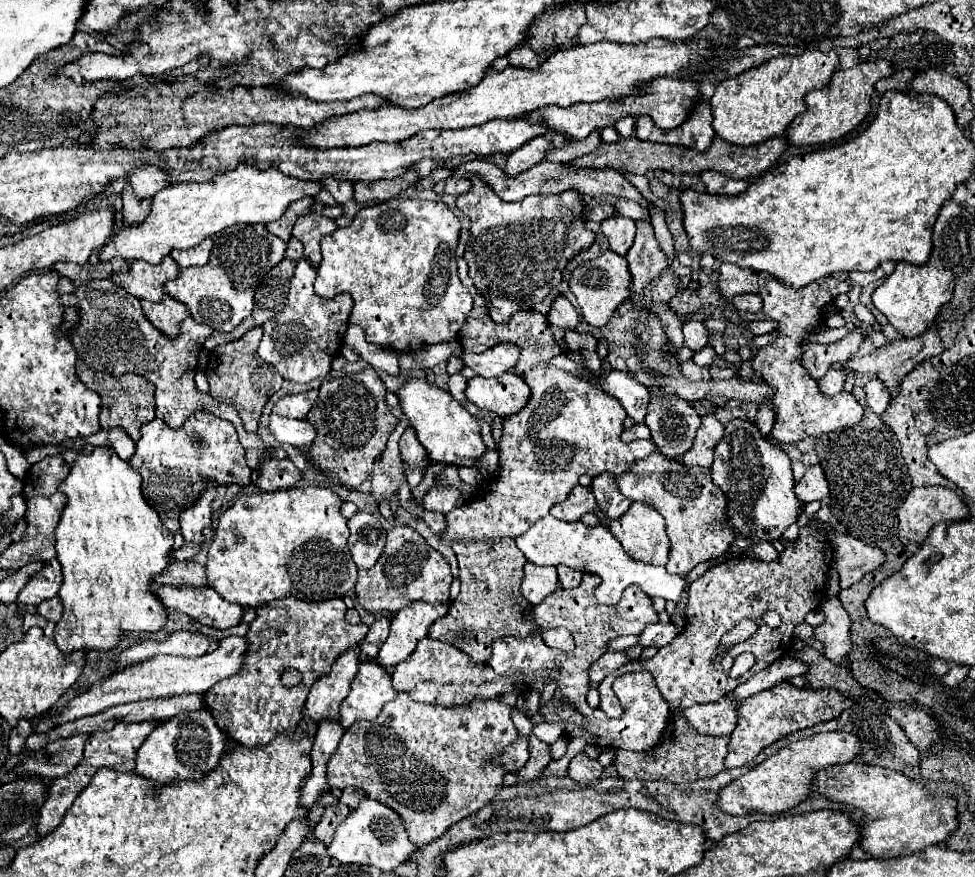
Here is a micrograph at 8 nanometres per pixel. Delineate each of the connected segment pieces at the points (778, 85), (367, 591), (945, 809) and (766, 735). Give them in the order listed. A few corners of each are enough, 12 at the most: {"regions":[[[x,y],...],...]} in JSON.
{"regions":[[[779,56],[721,80],[713,130],[737,146],[781,136],[839,56]],[[411,526],[359,570],[363,610],[451,604],[449,562]],[[859,762],[817,772],[823,798],[865,812],[873,858],[911,856],[959,826],[955,796]],[[777,684],[741,704],[725,766],[853,702],[835,688]]]}

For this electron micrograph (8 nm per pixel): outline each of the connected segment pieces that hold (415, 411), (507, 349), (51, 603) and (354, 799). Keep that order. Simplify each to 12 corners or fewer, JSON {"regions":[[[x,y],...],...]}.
{"regions":[[[447,390],[397,392],[429,464],[477,468],[479,422]],[[497,344],[483,354],[463,352],[465,366],[485,378],[515,370],[519,348]],[[51,598],[37,606],[43,618],[59,622],[63,604]],[[345,788],[339,800],[355,810],[365,792]]]}

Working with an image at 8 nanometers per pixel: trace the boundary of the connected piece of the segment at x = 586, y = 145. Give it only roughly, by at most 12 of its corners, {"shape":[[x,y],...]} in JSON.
{"shape":[[553,132],[547,162],[571,162],[601,144],[599,132],[577,140]]}

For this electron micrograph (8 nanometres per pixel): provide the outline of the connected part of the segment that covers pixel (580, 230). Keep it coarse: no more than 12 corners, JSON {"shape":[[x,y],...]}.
{"shape":[[575,190],[457,198],[493,322],[533,310],[591,248]]}

